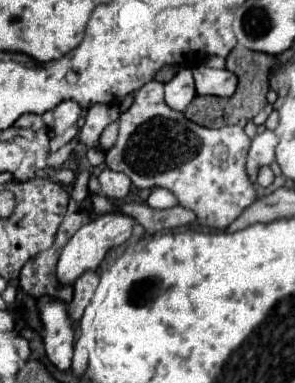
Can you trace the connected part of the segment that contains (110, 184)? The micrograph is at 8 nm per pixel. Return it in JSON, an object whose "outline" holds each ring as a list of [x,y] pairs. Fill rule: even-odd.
{"outline":[[[105,168],[99,174],[99,182],[101,182],[101,194],[111,198],[111,200],[125,198],[129,194],[129,188],[131,188],[131,180],[129,180],[127,174],[113,172],[109,168]]]}

